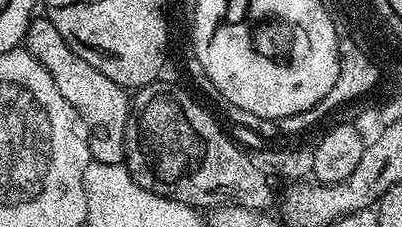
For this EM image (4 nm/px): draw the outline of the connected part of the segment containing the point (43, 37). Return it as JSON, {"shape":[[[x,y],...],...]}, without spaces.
{"shape":[[[38,16],[31,21],[26,29],[24,39],[25,49],[29,50],[40,64],[52,76],[56,88],[60,88],[60,96],[76,108],[76,112],[82,118],[86,131],[90,134],[90,157],[100,164],[123,165],[126,157],[124,148],[124,132],[130,115],[131,95],[116,80],[108,80],[104,72],[96,72],[88,60],[80,60],[68,44],[64,44],[64,36],[56,32],[56,28],[44,16]]]}

